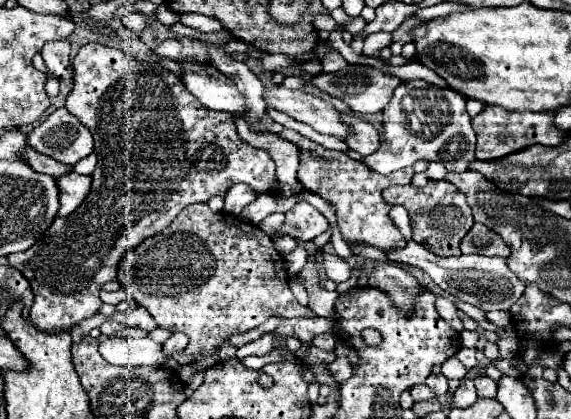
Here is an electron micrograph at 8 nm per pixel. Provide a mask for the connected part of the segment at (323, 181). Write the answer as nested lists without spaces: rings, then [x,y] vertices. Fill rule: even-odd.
[[[283,129],[281,135],[283,135],[283,139],[295,143],[301,151],[299,183],[305,189],[309,189],[309,191],[313,191],[313,193],[335,203],[339,231],[341,231],[345,243],[371,245],[371,247],[377,247],[383,251],[395,251],[395,249],[405,247],[403,235],[399,233],[399,229],[393,225],[393,221],[389,217],[389,211],[393,205],[383,199],[383,191],[391,185],[407,185],[409,179],[413,177],[413,167],[405,167],[405,169],[393,171],[389,175],[381,175],[381,173],[371,171],[361,161],[349,159],[341,151],[323,149],[321,145],[301,137],[297,131]]]

